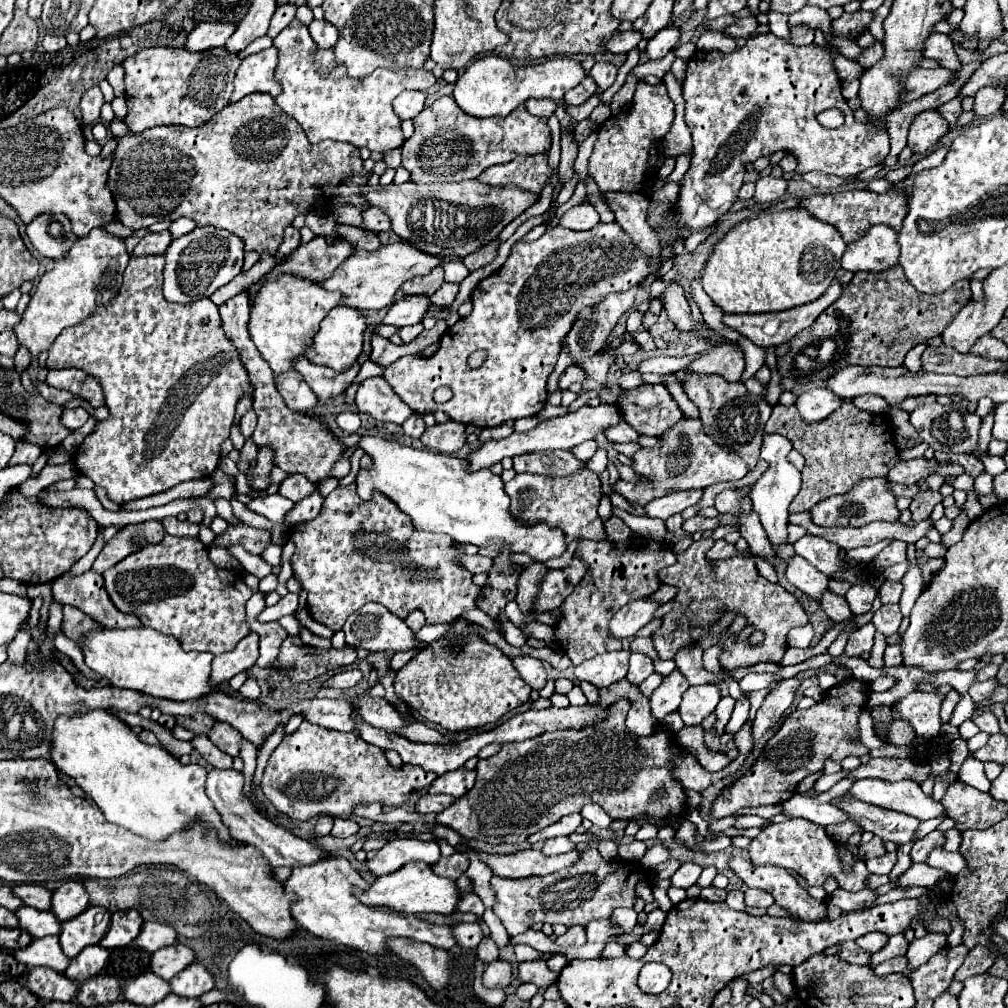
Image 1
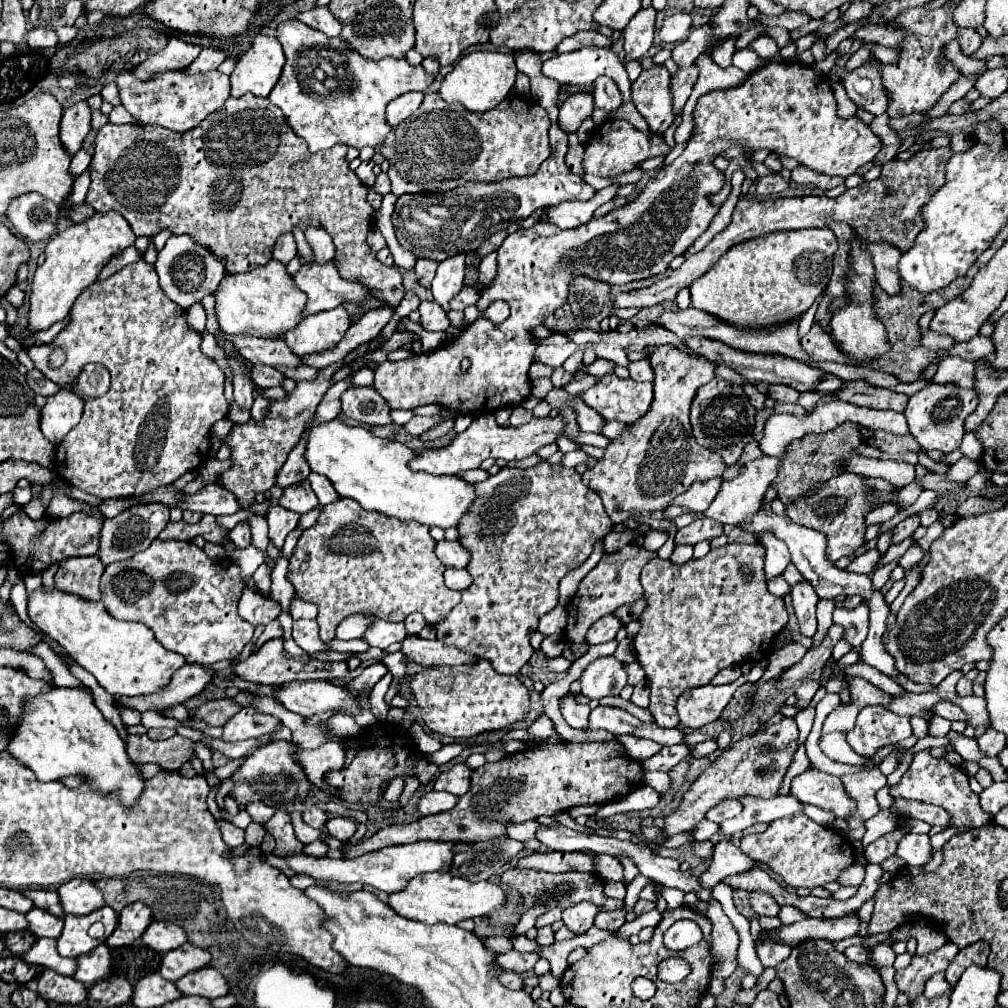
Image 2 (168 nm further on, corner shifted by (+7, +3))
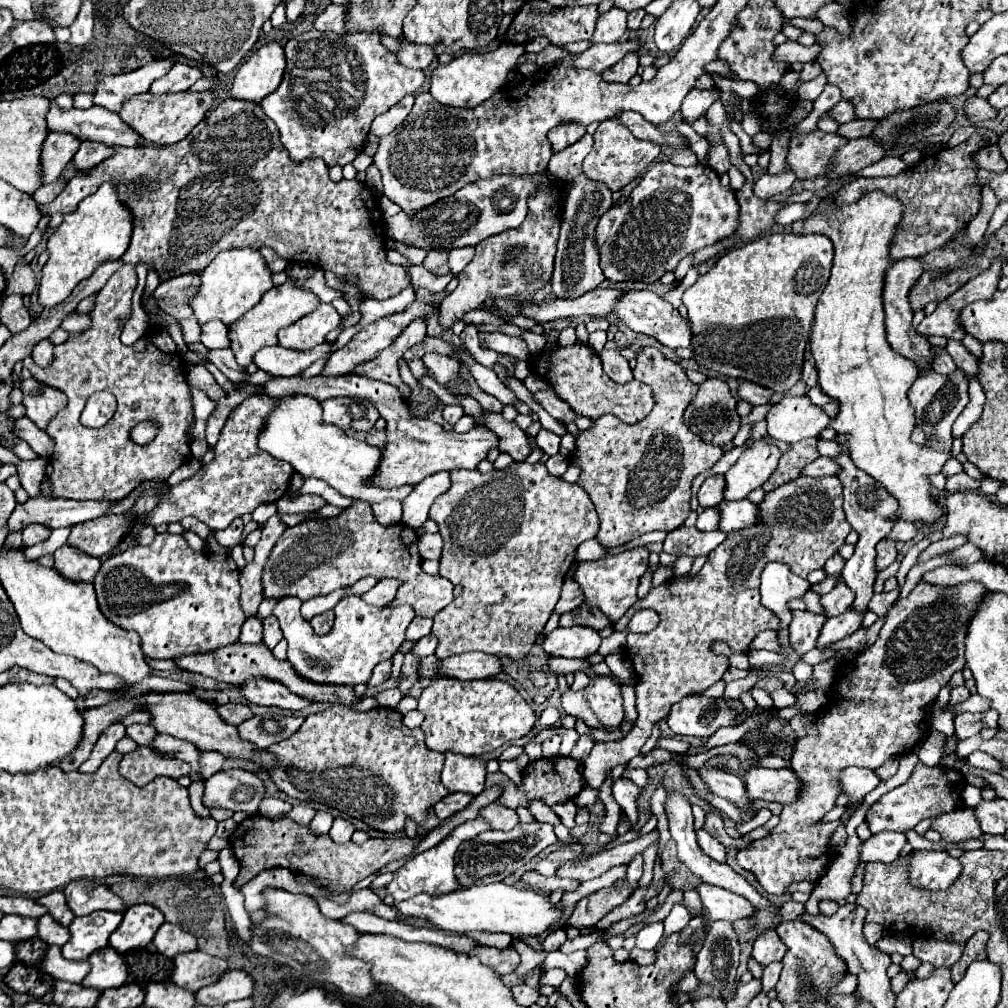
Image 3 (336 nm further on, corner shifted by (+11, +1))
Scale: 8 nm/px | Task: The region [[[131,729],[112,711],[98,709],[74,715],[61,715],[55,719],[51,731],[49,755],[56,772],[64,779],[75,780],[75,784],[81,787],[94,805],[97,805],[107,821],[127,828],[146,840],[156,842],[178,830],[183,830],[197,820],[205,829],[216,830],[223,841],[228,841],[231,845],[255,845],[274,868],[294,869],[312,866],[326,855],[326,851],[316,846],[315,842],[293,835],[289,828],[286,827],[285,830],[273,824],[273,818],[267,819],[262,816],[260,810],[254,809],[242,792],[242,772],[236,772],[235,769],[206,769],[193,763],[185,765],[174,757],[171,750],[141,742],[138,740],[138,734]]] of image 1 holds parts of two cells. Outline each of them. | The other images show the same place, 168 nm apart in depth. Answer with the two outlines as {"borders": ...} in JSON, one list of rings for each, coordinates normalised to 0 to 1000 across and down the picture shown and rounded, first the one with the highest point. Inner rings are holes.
{"borders":[[[[102,703],[61,709],[55,713],[51,725],[50,756],[60,771],[74,774],[74,778],[80,781],[93,799],[96,799],[106,814],[126,821],[145,833],[151,835],[162,833],[195,813],[203,822],[214,823],[221,834],[226,834],[229,838],[238,838],[238,834],[233,834],[227,828],[217,807],[214,807],[209,794],[205,791],[203,777],[206,763],[196,758],[182,758],[173,751],[170,744],[150,740],[137,734],[137,728],[130,723],[111,705]]],[[[207,762],[203,777],[206,793],[209,794],[214,807],[218,809],[219,815],[221,815],[222,820],[225,820],[227,828],[233,834],[238,834],[239,837],[253,838],[253,841],[261,846],[261,850],[272,861],[286,860],[292,862],[310,859],[323,848],[323,844],[313,839],[313,835],[291,828],[285,820],[283,823],[279,819],[271,817],[271,812],[261,811],[259,805],[252,803],[251,799],[241,789],[241,776],[240,766],[234,766],[233,763]]]]}

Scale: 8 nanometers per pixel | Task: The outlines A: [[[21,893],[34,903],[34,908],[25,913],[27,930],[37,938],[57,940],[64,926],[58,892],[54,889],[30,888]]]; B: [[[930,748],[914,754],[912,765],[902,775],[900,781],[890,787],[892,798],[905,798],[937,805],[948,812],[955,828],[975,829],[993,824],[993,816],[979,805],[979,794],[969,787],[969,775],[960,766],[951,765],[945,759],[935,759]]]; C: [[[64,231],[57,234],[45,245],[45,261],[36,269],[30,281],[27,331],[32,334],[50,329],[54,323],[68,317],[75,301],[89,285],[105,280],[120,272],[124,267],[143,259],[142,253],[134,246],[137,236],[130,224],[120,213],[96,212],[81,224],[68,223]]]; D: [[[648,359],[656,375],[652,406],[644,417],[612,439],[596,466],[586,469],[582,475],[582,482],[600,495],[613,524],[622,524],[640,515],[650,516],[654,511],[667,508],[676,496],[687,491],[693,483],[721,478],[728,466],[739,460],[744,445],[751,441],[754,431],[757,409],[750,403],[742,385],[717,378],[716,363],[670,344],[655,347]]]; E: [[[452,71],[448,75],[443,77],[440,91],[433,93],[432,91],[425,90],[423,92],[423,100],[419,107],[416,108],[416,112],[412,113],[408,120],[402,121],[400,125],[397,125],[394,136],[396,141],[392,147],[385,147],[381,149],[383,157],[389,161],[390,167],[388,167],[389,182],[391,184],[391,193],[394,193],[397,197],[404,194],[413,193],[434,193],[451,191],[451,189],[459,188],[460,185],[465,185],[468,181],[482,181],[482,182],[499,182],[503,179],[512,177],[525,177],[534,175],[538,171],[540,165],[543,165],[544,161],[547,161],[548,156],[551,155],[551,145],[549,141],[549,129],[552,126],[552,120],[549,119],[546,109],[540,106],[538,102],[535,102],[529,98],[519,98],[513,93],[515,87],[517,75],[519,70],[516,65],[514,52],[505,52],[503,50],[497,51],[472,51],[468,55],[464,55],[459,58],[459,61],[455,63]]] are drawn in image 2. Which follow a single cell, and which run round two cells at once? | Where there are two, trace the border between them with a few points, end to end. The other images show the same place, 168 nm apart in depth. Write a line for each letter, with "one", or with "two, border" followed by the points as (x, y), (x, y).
A: two, border (34, 907), (37, 906), (56, 916), (62, 916)
B: one
C: two, border (133, 245), (120, 250), (101, 269), (97, 277), (98, 279)
D: two, border (716, 378), (695, 392), (688, 417), (695, 440), (715, 451), (728, 465)
E: two, border (439, 92), (447, 102), (461, 103), (473, 112), (493, 108), (512, 93)

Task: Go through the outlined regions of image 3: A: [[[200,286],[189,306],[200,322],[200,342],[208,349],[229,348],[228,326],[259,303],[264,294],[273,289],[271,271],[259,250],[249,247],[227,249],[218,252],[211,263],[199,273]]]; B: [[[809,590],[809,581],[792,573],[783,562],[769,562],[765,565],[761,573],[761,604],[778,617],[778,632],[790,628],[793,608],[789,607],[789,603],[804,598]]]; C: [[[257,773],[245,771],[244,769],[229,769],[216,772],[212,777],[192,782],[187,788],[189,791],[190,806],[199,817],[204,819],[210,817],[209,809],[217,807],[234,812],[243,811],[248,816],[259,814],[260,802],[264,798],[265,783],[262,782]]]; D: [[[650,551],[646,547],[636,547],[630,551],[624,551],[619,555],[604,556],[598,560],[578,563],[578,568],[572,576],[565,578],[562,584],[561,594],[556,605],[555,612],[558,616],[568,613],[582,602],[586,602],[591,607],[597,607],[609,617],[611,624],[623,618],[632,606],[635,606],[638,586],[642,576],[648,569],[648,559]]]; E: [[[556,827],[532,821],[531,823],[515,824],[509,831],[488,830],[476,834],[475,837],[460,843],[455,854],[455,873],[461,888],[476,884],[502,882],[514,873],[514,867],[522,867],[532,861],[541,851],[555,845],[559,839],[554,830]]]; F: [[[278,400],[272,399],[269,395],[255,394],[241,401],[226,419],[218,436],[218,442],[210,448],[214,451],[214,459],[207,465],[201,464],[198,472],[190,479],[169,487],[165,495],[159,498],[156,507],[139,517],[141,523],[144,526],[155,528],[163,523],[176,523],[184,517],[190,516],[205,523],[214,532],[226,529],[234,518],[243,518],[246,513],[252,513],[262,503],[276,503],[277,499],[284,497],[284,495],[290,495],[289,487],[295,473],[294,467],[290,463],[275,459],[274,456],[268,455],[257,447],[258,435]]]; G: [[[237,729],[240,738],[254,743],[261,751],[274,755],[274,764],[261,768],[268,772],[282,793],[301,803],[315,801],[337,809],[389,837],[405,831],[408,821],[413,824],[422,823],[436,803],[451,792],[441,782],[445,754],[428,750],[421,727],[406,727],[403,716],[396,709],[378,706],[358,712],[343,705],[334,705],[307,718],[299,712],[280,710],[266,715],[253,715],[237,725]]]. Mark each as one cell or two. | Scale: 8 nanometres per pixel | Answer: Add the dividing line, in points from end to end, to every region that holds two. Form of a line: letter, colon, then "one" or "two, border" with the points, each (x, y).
A: two, border (201, 324), (212, 318), (218, 318), (226, 324)
B: one
C: two, border (204, 780), (201, 802), (208, 809)
D: two, border (572, 575), (573, 580), (583, 592), (585, 601)
E: one
F: one
G: two, border (307, 718), (293, 734), (268, 746), (265, 750)

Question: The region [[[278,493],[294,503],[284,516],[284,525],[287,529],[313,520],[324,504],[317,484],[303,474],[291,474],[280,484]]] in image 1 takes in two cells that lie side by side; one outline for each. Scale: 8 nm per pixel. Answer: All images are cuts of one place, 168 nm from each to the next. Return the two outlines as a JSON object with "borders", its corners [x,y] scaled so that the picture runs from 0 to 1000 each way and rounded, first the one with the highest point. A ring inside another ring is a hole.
{"borders":[[[[289,470],[277,483],[277,490],[289,496],[290,499],[305,495],[305,492],[312,491],[315,487],[314,480],[306,476],[301,470]]],[[[315,486],[312,488],[312,491],[305,492],[305,495],[290,502],[289,506],[282,512],[282,521],[285,525],[288,525],[293,521],[308,518],[308,516],[315,512],[320,500],[321,494],[318,493],[318,489]]]]}

